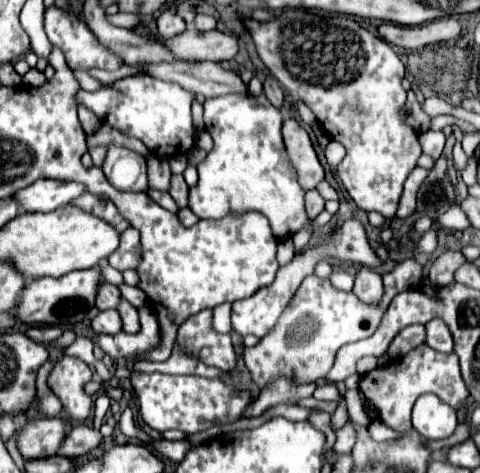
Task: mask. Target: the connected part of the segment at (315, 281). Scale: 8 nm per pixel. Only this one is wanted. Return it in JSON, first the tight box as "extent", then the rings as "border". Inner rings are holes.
{"extent":[244,276,382,388],"border":[[[306,276],[294,298],[290,300],[288,308],[284,310],[276,328],[264,336],[254,348],[244,350],[244,362],[252,372],[254,382],[264,388],[274,376],[284,374],[294,382],[308,384],[316,382],[326,376],[328,368],[334,364],[336,352],[350,342],[358,342],[374,334],[382,320],[382,308],[374,308],[362,304],[352,292],[342,292],[332,288],[332,284],[324,278]],[[304,320],[312,320],[314,328],[306,338],[296,338],[294,328]]]}

